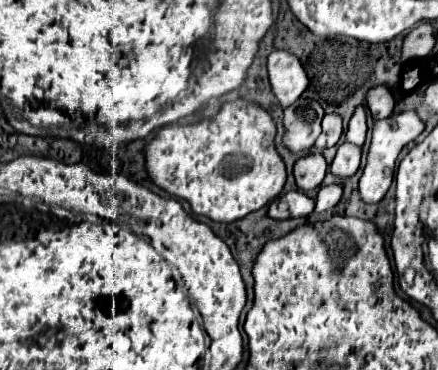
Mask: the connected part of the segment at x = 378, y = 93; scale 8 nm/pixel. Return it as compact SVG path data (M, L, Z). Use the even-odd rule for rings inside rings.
M378 85L378 87L370 87L366 93L366 105L372 113L372 117L378 119L386 119L388 115L392 115L394 109L394 97L388 85Z

